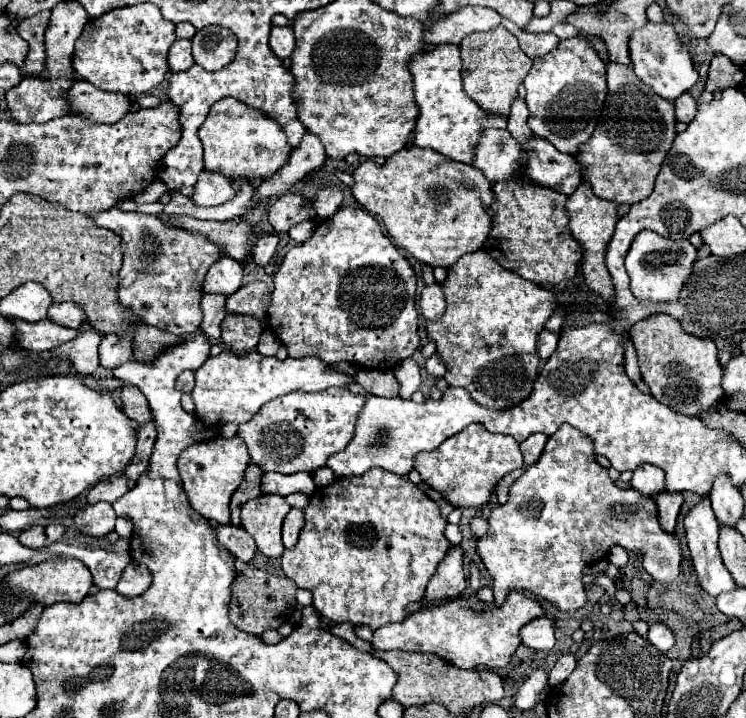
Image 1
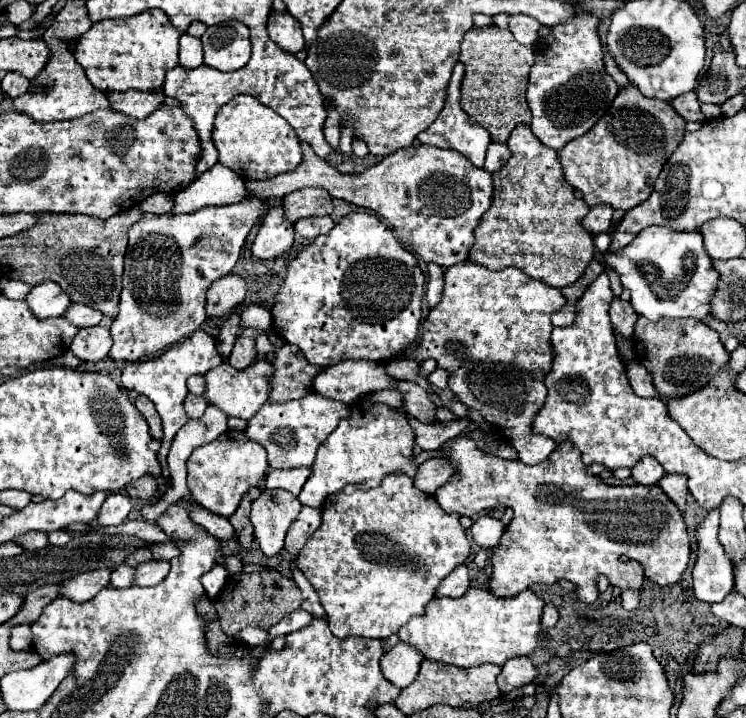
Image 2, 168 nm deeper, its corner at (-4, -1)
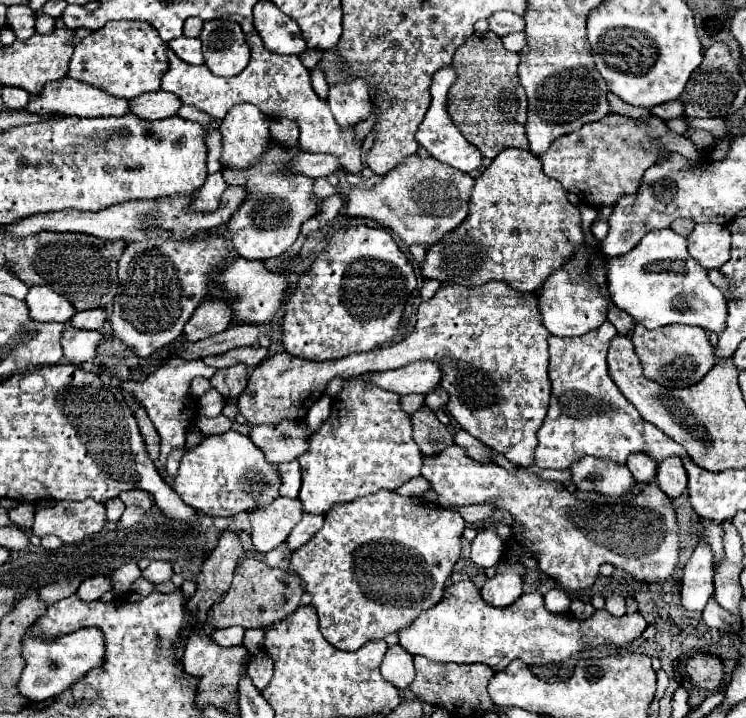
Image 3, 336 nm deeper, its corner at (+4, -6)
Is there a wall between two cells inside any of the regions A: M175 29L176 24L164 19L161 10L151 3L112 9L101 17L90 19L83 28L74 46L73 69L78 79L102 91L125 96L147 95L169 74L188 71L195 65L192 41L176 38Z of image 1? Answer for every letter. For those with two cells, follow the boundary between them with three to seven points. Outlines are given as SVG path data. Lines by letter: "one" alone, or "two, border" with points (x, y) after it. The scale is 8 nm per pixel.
A: two, border (176, 38), (166, 54), (169, 73)

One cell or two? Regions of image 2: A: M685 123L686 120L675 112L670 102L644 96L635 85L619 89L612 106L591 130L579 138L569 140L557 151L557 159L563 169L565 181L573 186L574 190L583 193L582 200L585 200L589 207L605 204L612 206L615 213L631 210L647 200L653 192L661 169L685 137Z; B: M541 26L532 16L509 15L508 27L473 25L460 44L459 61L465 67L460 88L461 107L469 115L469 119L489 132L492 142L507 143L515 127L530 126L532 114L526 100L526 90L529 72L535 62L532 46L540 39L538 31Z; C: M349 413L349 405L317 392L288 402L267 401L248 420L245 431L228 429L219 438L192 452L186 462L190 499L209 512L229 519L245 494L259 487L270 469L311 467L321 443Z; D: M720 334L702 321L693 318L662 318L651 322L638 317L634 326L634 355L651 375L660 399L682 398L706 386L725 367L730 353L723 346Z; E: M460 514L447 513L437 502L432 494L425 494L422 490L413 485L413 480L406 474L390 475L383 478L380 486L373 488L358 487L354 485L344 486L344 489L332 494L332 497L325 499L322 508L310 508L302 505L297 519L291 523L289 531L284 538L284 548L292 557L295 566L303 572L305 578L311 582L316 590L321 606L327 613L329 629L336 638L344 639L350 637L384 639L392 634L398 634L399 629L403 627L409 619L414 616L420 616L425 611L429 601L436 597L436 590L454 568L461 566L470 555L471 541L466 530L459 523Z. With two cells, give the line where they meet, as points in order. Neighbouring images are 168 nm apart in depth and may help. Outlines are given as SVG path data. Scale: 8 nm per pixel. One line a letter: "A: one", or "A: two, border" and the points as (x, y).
A: one
B: two, border (508, 27), (512, 35), (520, 43), (531, 47)
C: two, border (243, 431), (256, 440), (264, 449), (270, 468)
D: one
E: two, border (321, 509), (320, 524), (300, 548), (293, 560)

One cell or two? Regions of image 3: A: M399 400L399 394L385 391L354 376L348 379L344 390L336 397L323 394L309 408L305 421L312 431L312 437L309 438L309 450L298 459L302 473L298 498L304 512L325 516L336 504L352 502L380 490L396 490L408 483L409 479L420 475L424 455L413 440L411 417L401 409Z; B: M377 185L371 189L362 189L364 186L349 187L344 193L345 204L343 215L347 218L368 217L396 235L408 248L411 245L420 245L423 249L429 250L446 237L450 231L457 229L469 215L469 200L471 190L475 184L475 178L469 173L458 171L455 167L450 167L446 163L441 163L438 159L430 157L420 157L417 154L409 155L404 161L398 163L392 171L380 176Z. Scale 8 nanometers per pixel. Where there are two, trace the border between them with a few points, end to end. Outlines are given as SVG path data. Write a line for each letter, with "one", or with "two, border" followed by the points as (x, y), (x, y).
A: two, border (332, 398), (327, 418), (312, 432)
B: one

